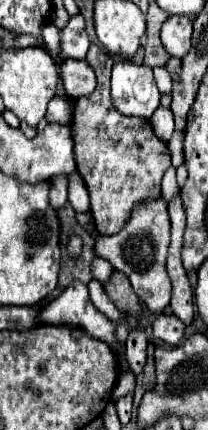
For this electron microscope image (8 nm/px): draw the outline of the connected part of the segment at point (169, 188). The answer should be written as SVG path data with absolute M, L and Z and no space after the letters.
M170 167L164 173L164 179L162 179L162 197L164 197L166 203L172 203L176 195L180 195L180 187L178 187L178 181L176 181L176 169Z

